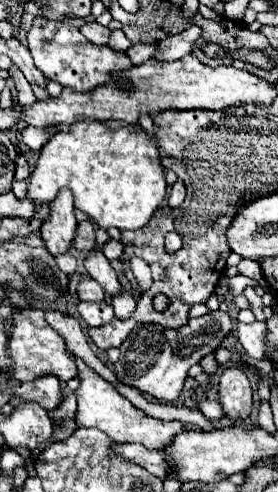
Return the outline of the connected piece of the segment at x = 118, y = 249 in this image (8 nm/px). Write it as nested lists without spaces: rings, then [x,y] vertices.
[[[109,239],[109,241],[107,241],[105,245],[103,245],[103,253],[105,253],[105,257],[107,257],[109,261],[115,261],[115,259],[121,259],[123,251],[125,251],[123,243],[119,243],[119,241],[113,241],[113,239]]]

